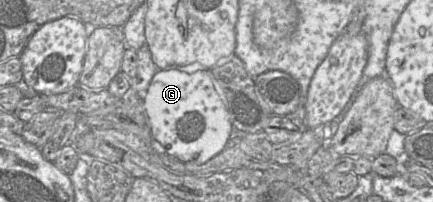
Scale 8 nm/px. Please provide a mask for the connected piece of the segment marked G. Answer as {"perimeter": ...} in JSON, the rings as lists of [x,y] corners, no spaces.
{"perimeter":[[[174,68],[159,69],[146,91],[144,108],[152,138],[163,147],[167,155],[182,162],[207,162],[225,149],[235,133],[223,92],[211,70],[205,68],[192,73]]]}

